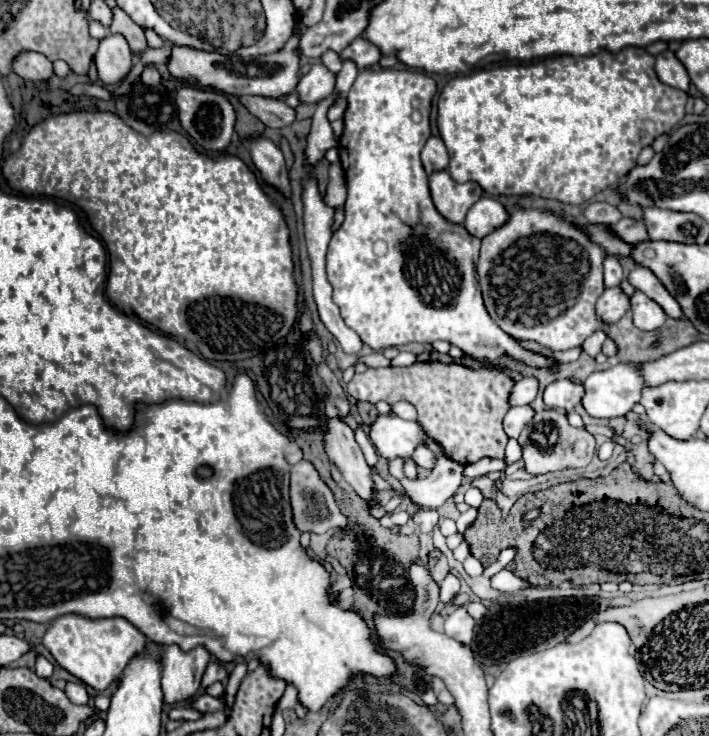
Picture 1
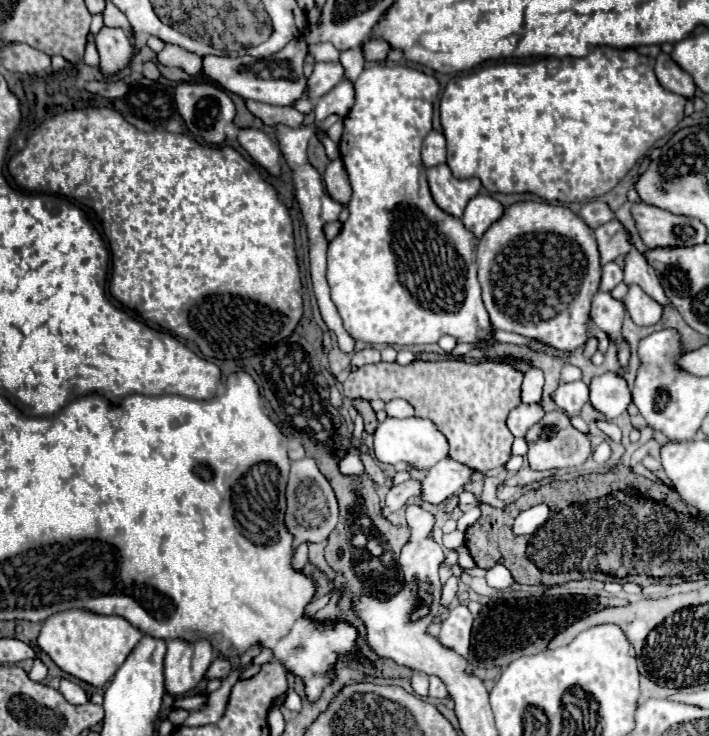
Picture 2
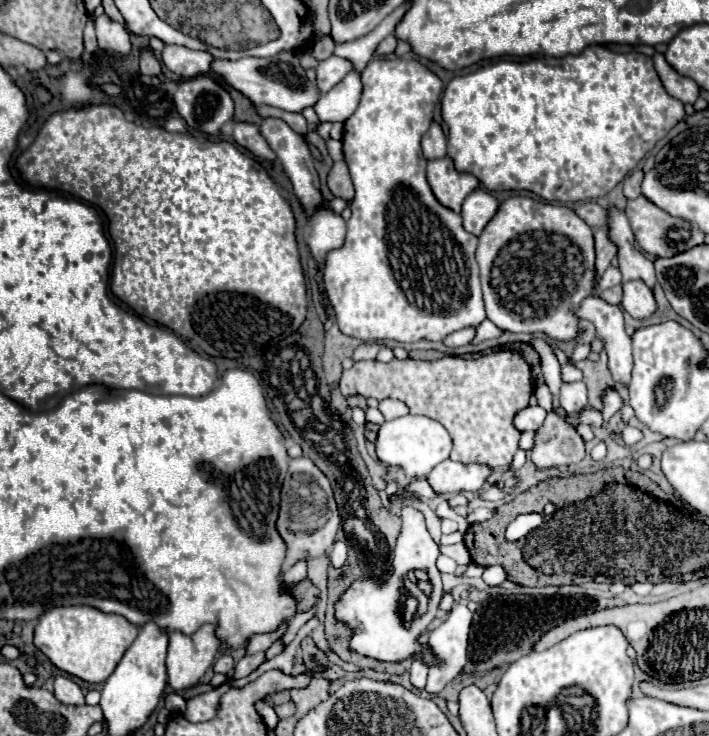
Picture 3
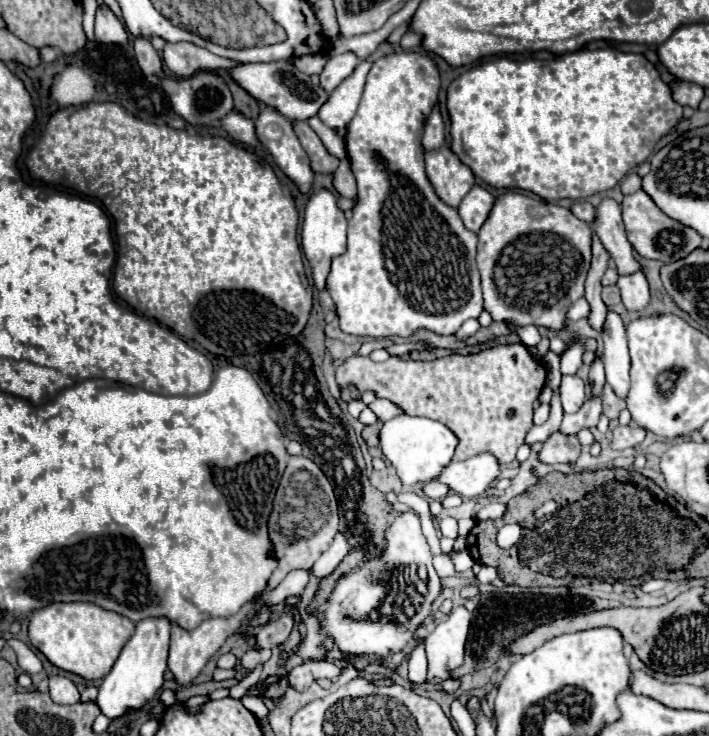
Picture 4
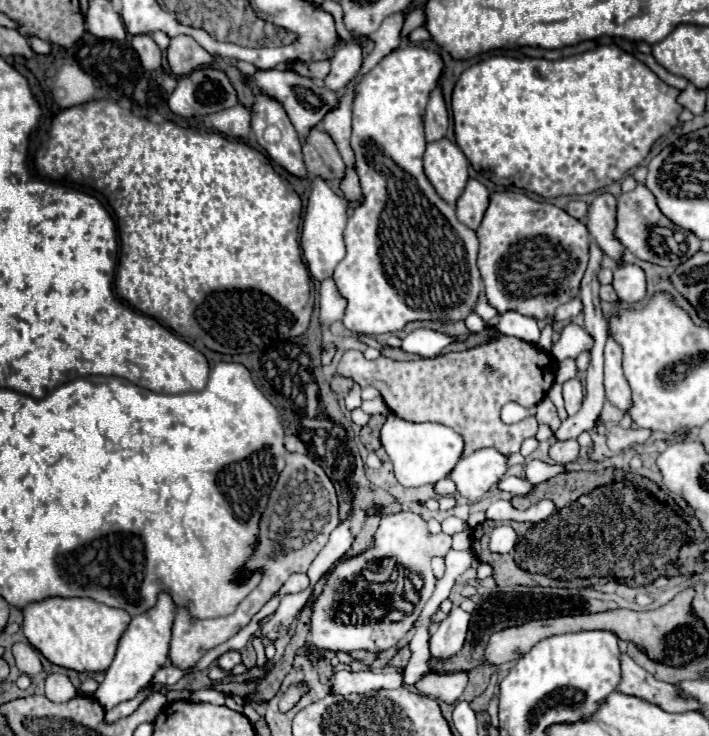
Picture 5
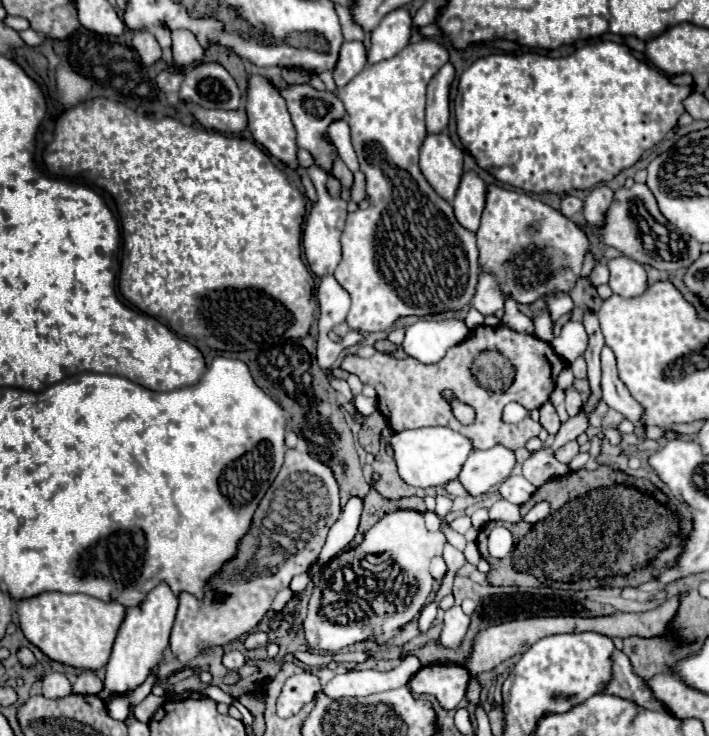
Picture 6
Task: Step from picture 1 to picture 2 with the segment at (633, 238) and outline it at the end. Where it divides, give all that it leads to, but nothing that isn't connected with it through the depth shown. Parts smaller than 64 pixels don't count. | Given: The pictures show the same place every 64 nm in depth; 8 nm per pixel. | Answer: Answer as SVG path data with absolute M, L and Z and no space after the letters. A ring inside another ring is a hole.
M518 202L506 208L504 216L480 238L476 252L482 298L494 328L540 340L558 350L574 350L584 346L590 336L590 304L600 288L602 264L612 262L618 256L626 256L628 248L624 248L624 244L632 246L630 232L620 220L612 220L604 226L608 228L598 228L594 238L594 230L566 206L552 206L548 202Z

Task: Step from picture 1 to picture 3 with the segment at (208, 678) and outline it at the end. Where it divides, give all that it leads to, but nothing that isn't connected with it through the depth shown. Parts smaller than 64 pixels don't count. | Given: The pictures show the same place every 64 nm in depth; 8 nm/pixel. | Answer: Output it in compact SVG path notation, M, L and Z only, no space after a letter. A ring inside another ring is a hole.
M224 654L224 656L220 656L220 658L214 662L214 672L220 672L220 674L230 676L232 670L234 670L234 660L232 660L230 654Z

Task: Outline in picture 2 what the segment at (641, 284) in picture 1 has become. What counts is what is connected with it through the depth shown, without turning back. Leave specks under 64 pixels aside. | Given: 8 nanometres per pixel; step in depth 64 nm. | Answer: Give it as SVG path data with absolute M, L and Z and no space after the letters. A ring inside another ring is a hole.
M632 248L630 256L626 258L626 266L624 266L624 282L626 284L636 284L640 286L650 298L654 298L658 304L662 306L668 306L670 300L668 296L664 294L658 278L656 278L656 272L654 268L644 260L644 256Z

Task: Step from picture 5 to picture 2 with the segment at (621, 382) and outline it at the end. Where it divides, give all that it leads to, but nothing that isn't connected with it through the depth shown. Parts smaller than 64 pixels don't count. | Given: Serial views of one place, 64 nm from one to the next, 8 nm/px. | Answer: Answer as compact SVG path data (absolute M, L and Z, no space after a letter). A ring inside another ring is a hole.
M598 292L592 298L592 322L596 326L600 326L604 332L608 332L610 338L616 338L616 342L620 346L618 358L620 358L622 368L626 368L628 358L630 358L628 344L620 336L620 326L622 326L624 314L626 314L624 302L622 300L616 300L610 292Z

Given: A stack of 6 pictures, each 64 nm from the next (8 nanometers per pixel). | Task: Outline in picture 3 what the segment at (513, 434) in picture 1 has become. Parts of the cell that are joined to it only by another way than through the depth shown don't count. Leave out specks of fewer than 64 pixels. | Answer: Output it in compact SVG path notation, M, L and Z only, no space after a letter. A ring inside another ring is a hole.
M526 406L514 414L512 422L518 432L530 432L530 430L536 430L544 422L546 414L548 412L540 406Z

